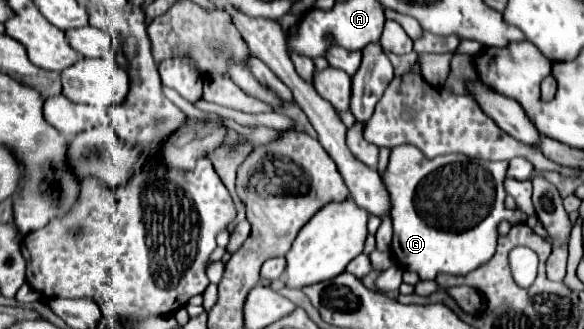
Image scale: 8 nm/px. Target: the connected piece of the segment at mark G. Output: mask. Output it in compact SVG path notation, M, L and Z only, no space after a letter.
M414 145L392 147L382 179L392 197L394 237L390 249L400 269L414 271L420 279L434 279L440 273L468 275L488 263L496 253L498 223L506 219L512 223L526 221L522 211L504 205L506 167L506 161L486 167L486 161L458 153L426 159Z

